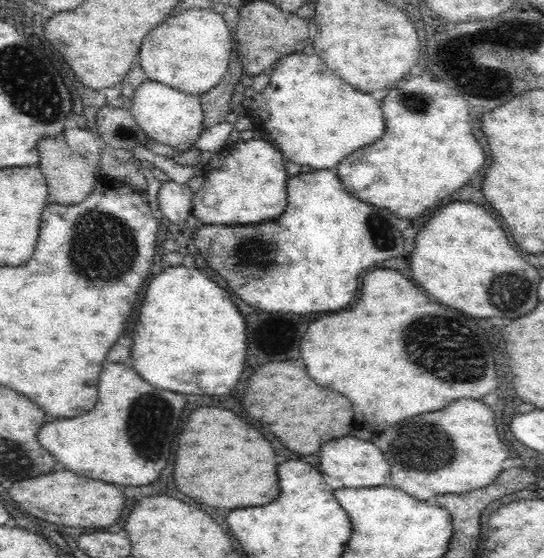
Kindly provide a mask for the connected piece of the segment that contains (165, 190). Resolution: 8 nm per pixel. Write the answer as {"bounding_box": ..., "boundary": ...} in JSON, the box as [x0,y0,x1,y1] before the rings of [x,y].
{"bounding_box":[157,179,194,224],"boundary":[[[171,179],[161,183],[157,200],[163,219],[182,224],[192,214],[193,198],[194,193],[187,185],[179,185]]]}

